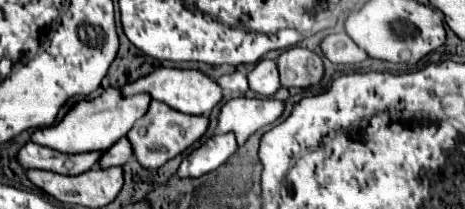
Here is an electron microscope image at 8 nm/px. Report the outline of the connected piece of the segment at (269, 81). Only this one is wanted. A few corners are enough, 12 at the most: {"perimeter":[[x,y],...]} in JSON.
{"perimeter":[[260,60],[246,76],[250,90],[274,96],[280,88],[274,60]]}

